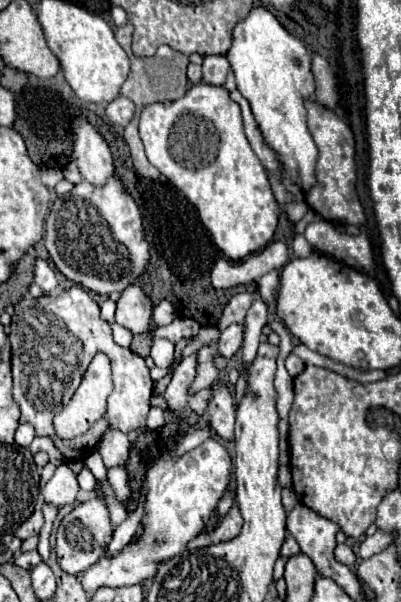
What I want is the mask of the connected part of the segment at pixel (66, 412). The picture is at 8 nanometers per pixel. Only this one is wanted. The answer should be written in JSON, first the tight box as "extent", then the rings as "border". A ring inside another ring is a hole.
{"extent":[54,352,112,438],"border":[[[98,352],[88,366],[80,388],[74,392],[72,400],[54,418],[54,428],[60,438],[72,438],[74,428],[88,428],[106,410],[106,398],[112,392],[110,360],[106,354]]]}

